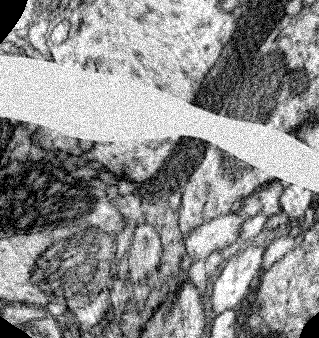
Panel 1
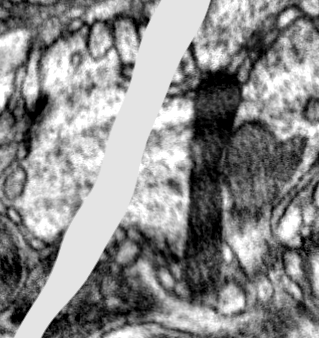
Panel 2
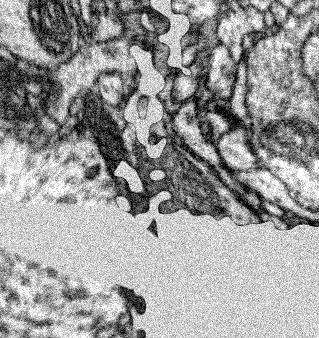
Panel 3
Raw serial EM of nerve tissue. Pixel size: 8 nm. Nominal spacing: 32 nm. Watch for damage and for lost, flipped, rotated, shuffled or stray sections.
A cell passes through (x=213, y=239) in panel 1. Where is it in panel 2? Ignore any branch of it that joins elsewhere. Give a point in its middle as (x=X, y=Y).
(x=289, y=230)

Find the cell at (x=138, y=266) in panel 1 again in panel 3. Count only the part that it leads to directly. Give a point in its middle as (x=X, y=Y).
(x=111, y=90)

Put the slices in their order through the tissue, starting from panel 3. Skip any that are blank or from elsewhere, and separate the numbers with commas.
3, 2, 1

